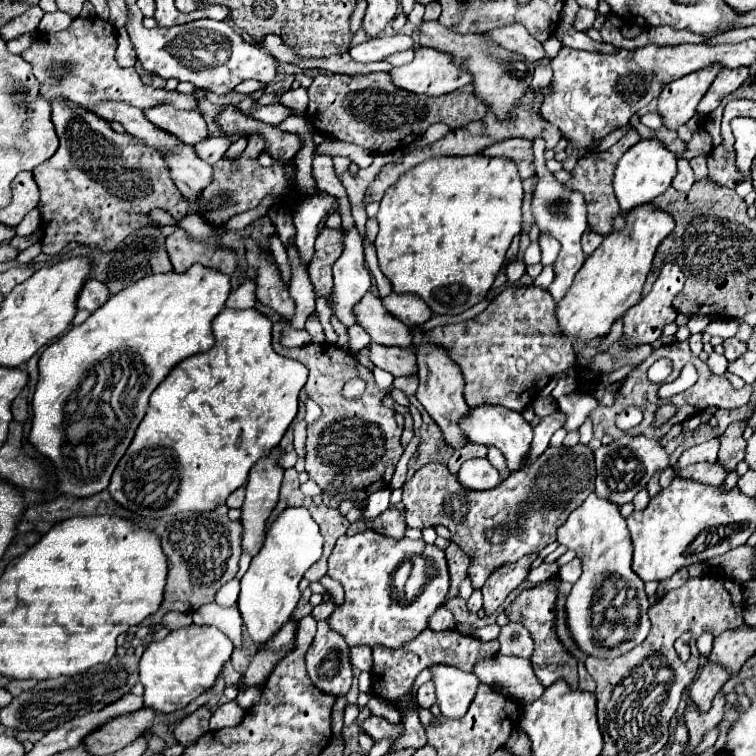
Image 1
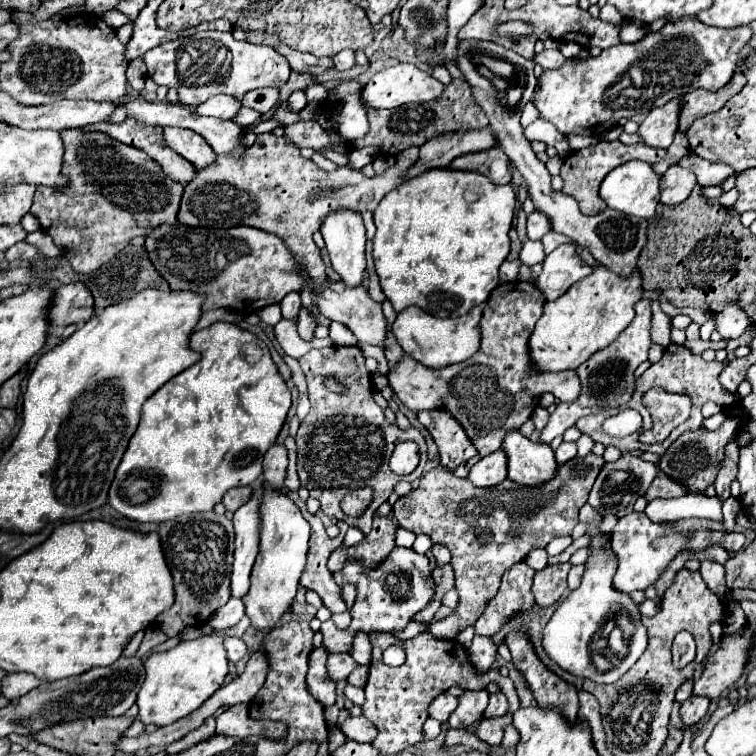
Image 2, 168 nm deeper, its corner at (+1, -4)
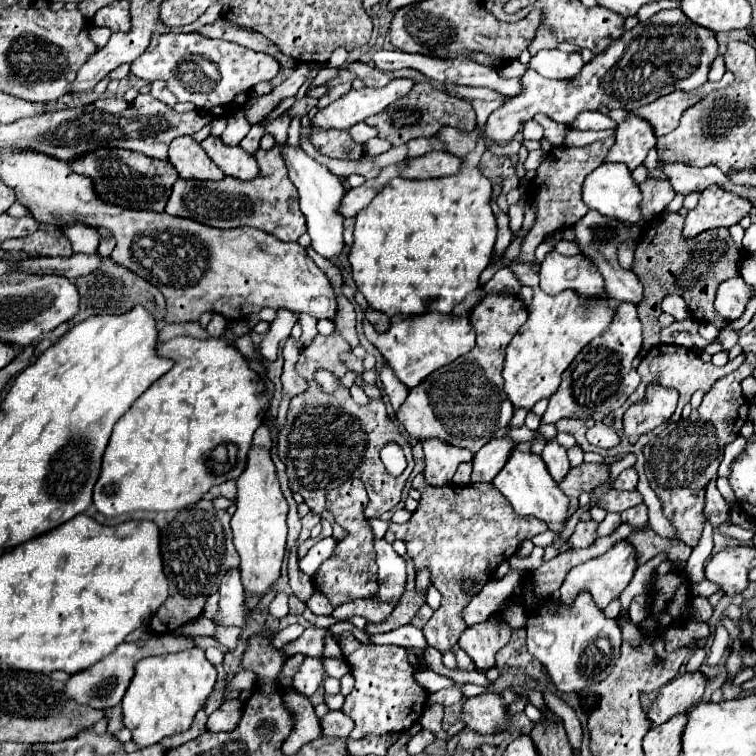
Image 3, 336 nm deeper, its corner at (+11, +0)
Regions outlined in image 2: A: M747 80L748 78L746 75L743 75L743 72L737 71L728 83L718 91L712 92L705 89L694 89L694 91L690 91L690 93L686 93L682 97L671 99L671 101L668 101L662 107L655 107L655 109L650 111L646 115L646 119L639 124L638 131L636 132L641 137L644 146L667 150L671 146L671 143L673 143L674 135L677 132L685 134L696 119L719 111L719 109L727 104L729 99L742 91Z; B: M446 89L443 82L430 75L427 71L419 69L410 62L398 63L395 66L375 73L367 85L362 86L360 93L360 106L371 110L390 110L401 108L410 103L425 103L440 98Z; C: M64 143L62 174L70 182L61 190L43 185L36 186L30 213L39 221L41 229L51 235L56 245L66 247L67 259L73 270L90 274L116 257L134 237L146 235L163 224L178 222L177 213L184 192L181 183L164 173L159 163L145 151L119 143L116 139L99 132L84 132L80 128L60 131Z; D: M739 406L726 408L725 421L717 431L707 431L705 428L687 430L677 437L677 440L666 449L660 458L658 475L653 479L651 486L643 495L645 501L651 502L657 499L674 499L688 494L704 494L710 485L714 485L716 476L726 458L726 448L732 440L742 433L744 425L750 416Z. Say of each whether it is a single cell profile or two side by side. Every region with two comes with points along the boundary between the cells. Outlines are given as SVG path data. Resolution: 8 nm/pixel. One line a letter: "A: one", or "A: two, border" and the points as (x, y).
A: two, border (682, 97), (678, 111), (678, 131)
B: one
C: one
D: two, border (659, 470), (676, 482), (681, 483), (685, 487), (686, 493)

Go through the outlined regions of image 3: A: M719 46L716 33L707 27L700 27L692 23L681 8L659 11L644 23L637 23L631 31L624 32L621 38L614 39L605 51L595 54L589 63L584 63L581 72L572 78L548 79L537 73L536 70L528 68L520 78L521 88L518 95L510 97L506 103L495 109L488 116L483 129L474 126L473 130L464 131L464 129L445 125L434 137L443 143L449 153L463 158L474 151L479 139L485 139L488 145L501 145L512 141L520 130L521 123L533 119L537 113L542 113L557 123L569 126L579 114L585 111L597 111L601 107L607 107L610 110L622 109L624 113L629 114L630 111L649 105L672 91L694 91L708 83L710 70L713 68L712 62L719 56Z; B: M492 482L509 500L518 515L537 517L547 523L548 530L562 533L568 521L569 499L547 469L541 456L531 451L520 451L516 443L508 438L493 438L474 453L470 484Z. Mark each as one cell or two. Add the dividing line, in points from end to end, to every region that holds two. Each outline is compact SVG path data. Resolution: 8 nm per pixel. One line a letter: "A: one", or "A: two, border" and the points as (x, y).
A: one
B: two, border (515, 445), (509, 452), (505, 464), (492, 481)

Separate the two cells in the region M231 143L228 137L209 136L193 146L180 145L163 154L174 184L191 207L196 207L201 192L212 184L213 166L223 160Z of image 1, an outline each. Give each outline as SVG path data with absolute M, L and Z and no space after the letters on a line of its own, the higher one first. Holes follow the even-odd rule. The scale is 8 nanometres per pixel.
M209 136L193 145L193 149L200 159L208 163L208 165L214 166L216 162L223 160L223 155L231 143L232 140L228 137Z
M185 144L163 154L163 158L180 194L196 207L201 192L213 182L213 166L200 159L193 146Z

